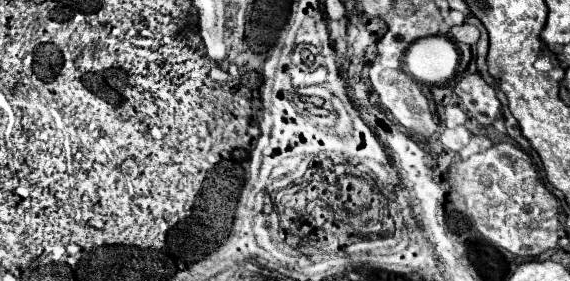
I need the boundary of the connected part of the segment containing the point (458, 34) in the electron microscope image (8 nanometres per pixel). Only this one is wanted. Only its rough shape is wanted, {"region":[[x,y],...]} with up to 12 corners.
{"region":[[463,23],[451,27],[449,35],[455,41],[475,45],[479,29]]}

